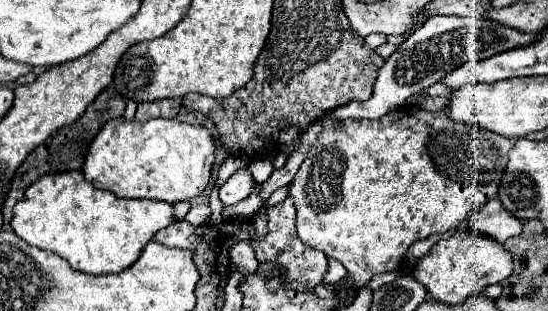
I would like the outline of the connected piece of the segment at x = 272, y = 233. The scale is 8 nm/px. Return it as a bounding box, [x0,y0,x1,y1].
[246,197,328,291]

